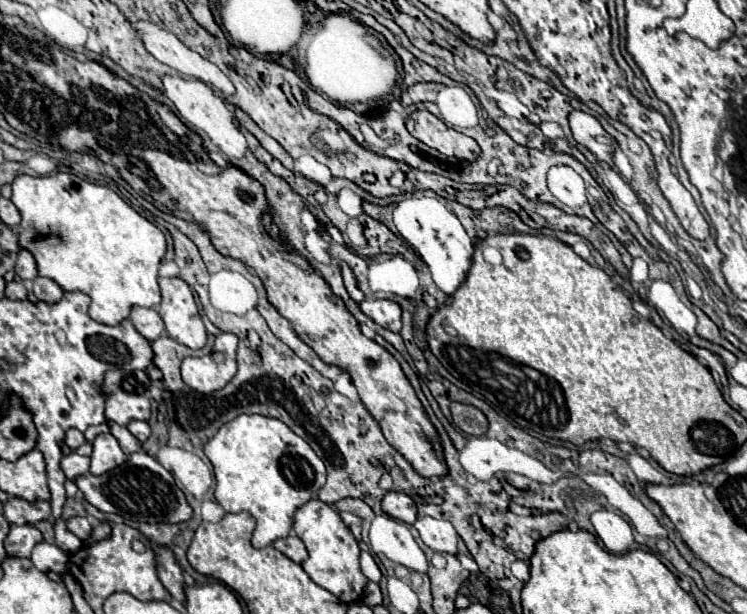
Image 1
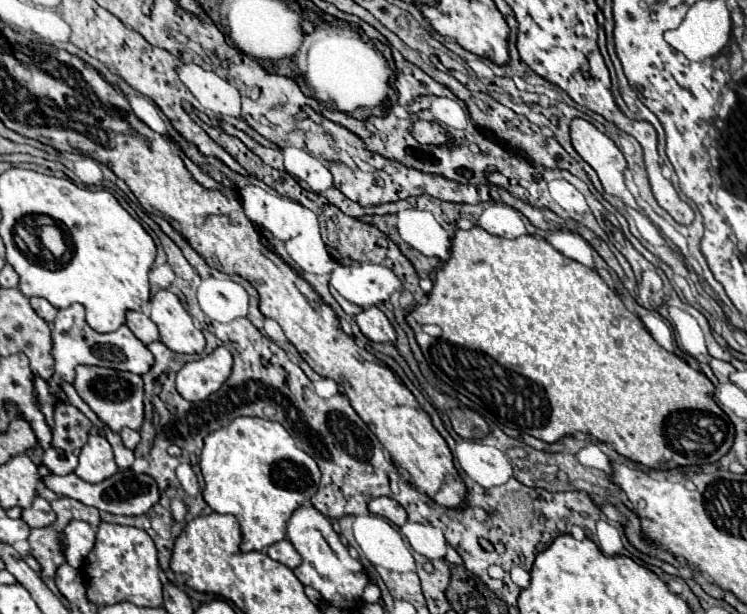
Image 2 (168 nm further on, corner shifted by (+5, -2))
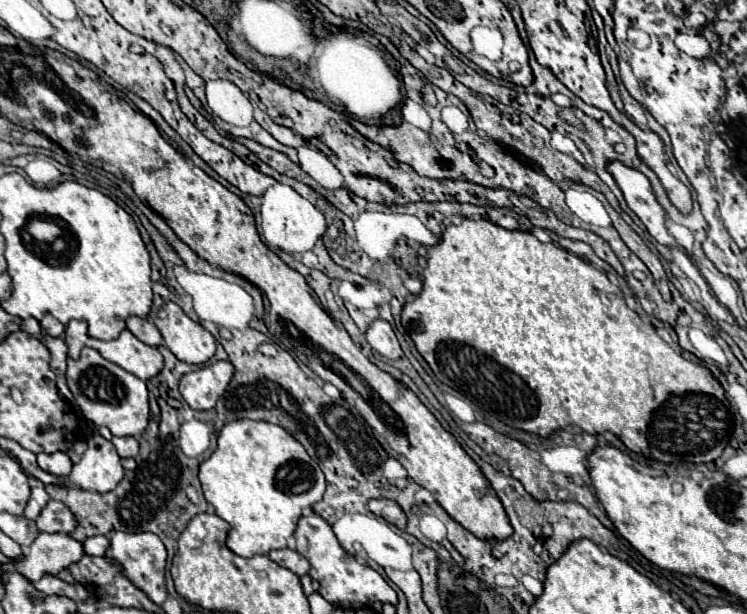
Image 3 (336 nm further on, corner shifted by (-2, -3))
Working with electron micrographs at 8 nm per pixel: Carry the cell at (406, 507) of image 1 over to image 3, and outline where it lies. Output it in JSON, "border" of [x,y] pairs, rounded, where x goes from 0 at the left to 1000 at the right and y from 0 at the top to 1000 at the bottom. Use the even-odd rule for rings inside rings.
{"border":[[[499,813],[494,816],[494,832],[513,842],[518,852],[526,852],[531,862],[542,865],[542,836],[537,832],[537,826],[529,819],[529,816],[521,816],[521,813]]]}

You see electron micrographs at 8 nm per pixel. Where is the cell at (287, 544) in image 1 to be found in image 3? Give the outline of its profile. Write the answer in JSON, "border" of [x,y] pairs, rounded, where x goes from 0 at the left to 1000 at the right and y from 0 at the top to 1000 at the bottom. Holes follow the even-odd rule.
{"border":[[[373,894],[373,897],[363,897],[357,904],[363,914],[368,914],[371,920],[392,930],[398,940],[406,940],[414,933],[414,914],[408,914],[408,907],[403,907],[398,897],[392,894]]]}

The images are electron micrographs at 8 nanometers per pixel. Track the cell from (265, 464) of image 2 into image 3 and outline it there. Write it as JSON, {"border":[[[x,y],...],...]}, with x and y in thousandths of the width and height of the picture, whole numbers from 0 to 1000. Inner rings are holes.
{"border":[[[320,682],[296,699],[290,731],[277,751],[266,757],[264,777],[269,783],[274,816],[288,829],[296,845],[309,855],[309,865],[304,868],[304,891],[323,907],[357,904],[363,894],[382,894],[406,832],[430,816],[435,803],[432,767],[411,741],[406,725],[379,695],[339,682]]]}

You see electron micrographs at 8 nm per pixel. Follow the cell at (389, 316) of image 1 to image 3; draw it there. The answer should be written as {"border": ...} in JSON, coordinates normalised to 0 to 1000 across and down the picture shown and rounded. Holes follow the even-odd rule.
{"border":[[[510,520],[497,526],[497,533],[491,536],[491,555],[494,555],[497,568],[515,585],[537,585],[539,581],[537,562],[534,562],[526,536],[521,533],[521,526],[515,526]]]}

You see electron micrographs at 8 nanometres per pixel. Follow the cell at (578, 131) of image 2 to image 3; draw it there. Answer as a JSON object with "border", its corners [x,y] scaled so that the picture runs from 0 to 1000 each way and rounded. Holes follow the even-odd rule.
{"border":[[[821,262],[815,265],[813,272],[818,279],[818,285],[823,288],[823,295],[829,298],[834,318],[837,318],[837,327],[842,331],[842,337],[850,344],[850,350],[863,363],[866,376],[885,396],[885,399],[893,399],[893,402],[909,402],[909,396],[904,393],[904,386],[893,376],[893,366],[890,366],[890,344],[888,337],[882,337],[882,327],[877,324],[877,314],[871,308],[871,298],[869,292],[845,275],[845,272],[837,272],[831,262]]]}

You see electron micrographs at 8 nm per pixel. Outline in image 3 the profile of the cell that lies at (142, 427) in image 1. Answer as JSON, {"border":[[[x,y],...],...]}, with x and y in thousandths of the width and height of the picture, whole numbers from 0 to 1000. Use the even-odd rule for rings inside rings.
{"border":[[[151,712],[149,721],[154,725],[159,744],[181,744],[186,738],[186,721],[178,712]]]}

